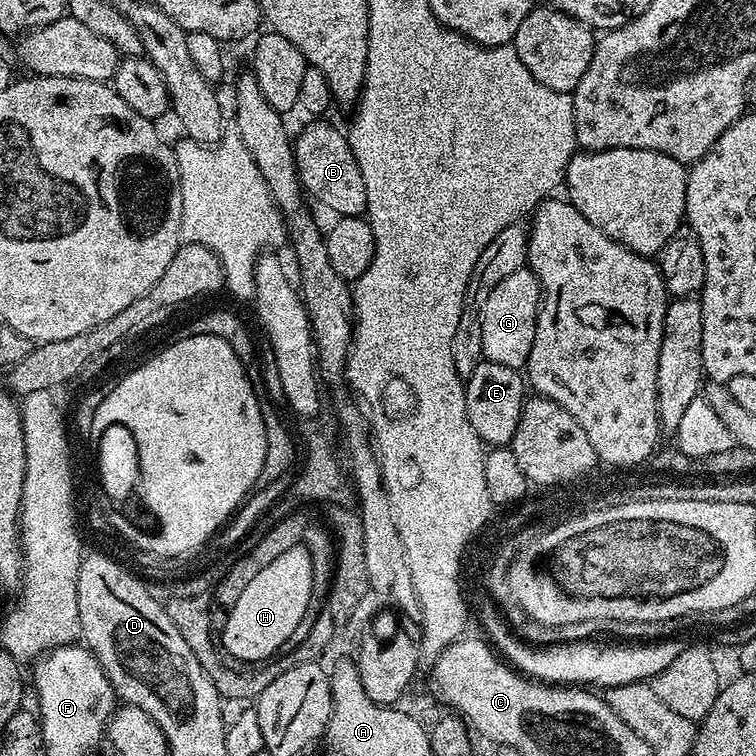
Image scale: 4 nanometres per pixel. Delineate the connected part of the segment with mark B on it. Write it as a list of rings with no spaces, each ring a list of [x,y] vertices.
[[[324,118],[313,119],[308,122],[312,124],[301,130],[300,137],[295,137],[294,151],[300,185],[313,201],[316,199],[322,207],[336,212],[332,214],[337,217],[363,215],[366,210],[366,188],[357,158],[347,135],[326,121]]]

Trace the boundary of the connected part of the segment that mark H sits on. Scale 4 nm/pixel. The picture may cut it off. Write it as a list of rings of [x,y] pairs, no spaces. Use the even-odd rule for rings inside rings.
[[[299,543],[286,550],[286,554],[278,554],[270,566],[258,570],[246,590],[242,590],[238,602],[227,609],[224,633],[218,636],[223,651],[236,662],[275,657],[302,621],[306,608],[310,606],[311,592],[312,554],[303,543]]]

